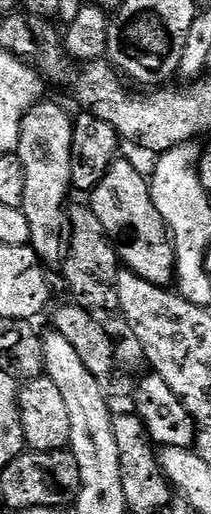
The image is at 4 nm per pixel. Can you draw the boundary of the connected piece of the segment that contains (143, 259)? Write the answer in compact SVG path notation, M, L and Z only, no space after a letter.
M124 156L118 157L92 190L91 198L91 209L99 216L103 232L113 243L120 265L151 284L168 287L175 270L173 243L165 229L165 221L151 200L146 175L141 175Z

